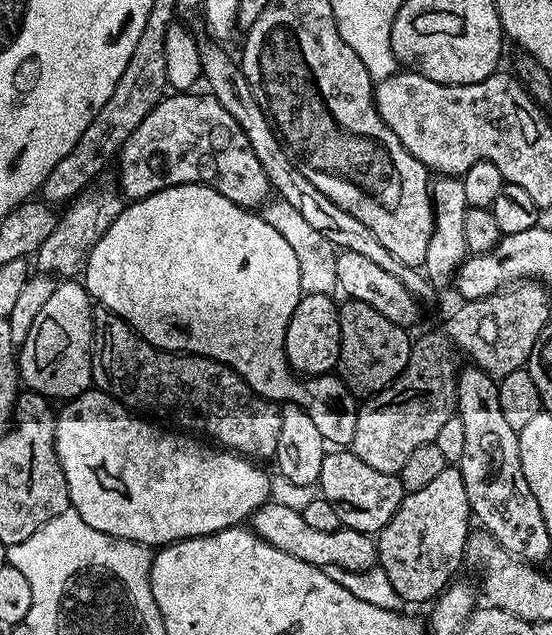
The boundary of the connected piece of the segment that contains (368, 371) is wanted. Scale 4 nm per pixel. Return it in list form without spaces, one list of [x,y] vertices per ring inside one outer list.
[[[345,299],[340,309],[340,363],[339,371],[344,371],[343,383],[357,397],[375,396],[386,385],[391,384],[394,377],[403,370],[410,358],[412,340],[405,329],[400,328],[390,318],[382,318],[374,306],[366,306],[366,302]]]

